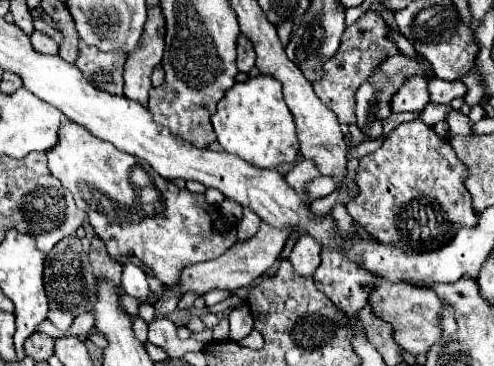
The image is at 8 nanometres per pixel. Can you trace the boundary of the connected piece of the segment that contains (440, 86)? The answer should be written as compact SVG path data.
M432 77L428 83L428 91L430 91L430 101L448 105L454 97L464 97L468 89L458 79L456 81L442 81L438 77Z

